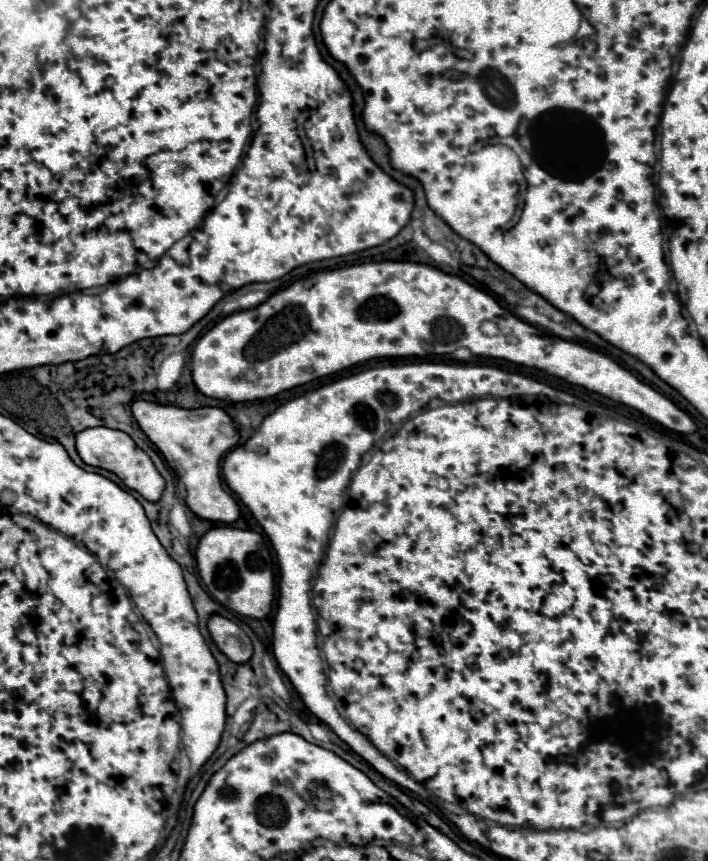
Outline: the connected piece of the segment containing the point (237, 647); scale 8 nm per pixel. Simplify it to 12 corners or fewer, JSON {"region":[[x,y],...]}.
{"region":[[209,618],[217,648],[235,664],[249,662],[253,644],[229,618]]}

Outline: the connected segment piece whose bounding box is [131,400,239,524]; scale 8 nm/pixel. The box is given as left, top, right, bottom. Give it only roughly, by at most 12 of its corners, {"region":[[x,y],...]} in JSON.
{"region":[[135,400],[133,418],[187,488],[187,506],[235,522],[221,456],[239,442],[213,406]]}

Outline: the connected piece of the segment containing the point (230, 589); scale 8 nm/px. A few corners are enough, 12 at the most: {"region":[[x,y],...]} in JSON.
{"region":[[233,526],[201,536],[207,592],[259,620],[275,582],[261,534]]}

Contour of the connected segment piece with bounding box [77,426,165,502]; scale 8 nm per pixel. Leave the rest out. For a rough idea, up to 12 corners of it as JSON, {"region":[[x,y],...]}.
{"region":[[125,432],[77,434],[85,464],[117,474],[157,502],[165,488],[151,458]]}

